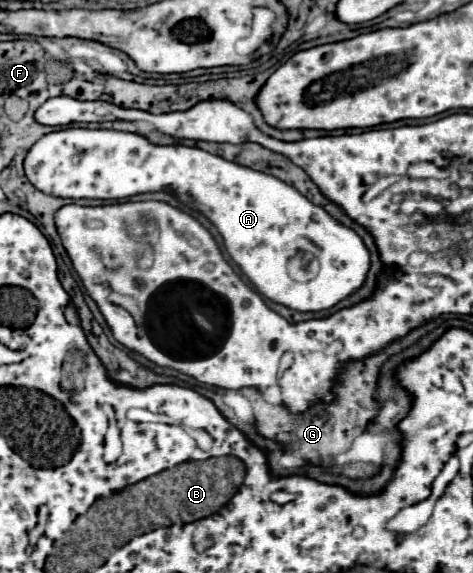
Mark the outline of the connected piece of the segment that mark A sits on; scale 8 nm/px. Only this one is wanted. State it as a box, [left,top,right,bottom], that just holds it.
[24,127,370,311]

